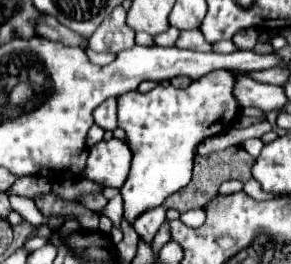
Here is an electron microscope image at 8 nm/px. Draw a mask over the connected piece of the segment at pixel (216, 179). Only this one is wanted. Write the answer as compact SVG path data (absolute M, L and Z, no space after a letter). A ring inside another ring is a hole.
M230 146L230 148L226 148L226 150L212 152L212 154L206 154L206 156L202 156L202 158L198 156L196 162L194 162L192 182L190 182L184 190L172 194L172 196L164 202L164 206L166 206L166 208L174 208L174 210L178 210L180 214L182 214L182 212L188 212L188 210L204 208L206 202L210 202L210 200L218 194L218 188L220 188L222 182L232 180L232 178L242 180L242 182L248 182L248 180L252 178L252 164L254 164L254 158L252 158L242 146Z

